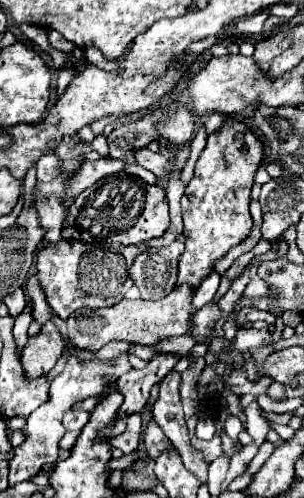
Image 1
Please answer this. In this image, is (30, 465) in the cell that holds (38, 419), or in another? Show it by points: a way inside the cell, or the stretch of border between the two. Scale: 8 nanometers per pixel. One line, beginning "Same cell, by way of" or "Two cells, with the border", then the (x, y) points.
Same cell, by way of (31, 442)

